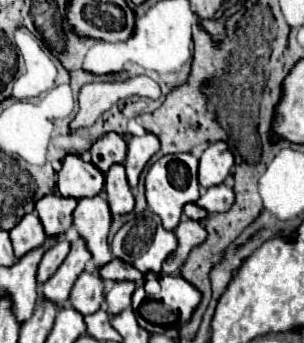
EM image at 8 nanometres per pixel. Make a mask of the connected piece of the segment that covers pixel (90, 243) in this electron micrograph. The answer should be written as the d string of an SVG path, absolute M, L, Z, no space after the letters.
M103 193L91 199L81 199L73 213L73 223L77 227L79 237L85 241L85 247L93 255L95 271L99 271L101 265L107 265L109 261L113 261L113 255L107 245L111 211Z

